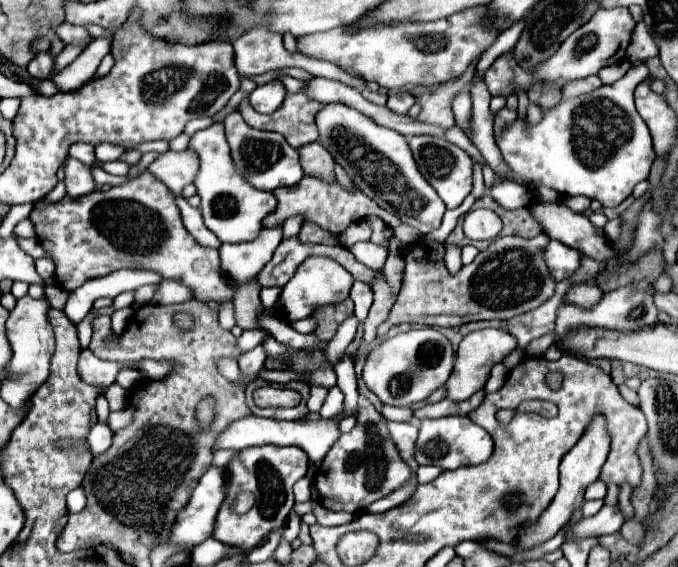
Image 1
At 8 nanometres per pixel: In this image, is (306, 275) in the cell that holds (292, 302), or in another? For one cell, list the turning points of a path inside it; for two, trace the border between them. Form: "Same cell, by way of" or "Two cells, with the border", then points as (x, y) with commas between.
Same cell, by way of (294, 289)

